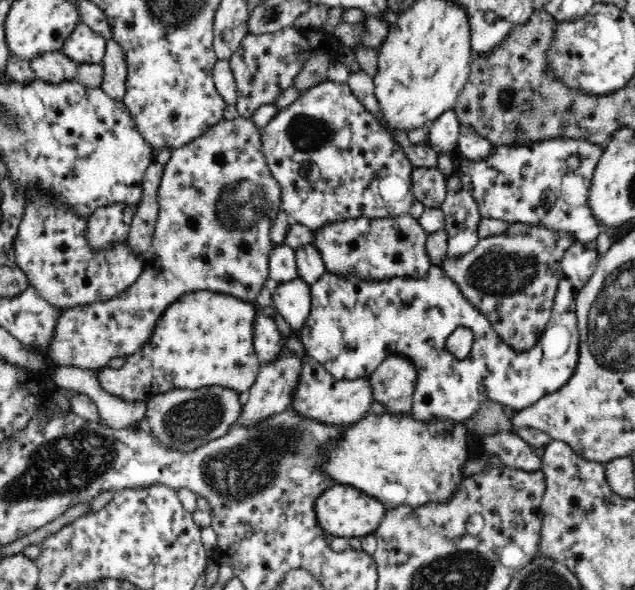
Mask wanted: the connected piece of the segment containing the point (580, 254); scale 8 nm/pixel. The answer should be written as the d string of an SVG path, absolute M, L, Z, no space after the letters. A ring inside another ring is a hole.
M576 241L571 248L568 248L559 265L560 277L549 320L535 346L527 350L515 351L507 344L497 334L491 321L467 301L455 281L447 275L441 265L434 265L427 278L423 280L403 276L374 282L354 276L325 273L311 285L311 312L298 336L306 354L336 379L355 380L369 377L383 360L391 356L391 353L401 353L411 358L419 372L411 410L417 419L423 421L449 419L463 423L471 418L480 404L487 399L518 411L531 406L542 396L558 391L573 376L579 360L579 331L575 302L577 294L595 272L599 260L600 255L591 245ZM459 326L469 328L473 332L472 349L465 359L457 359L444 349L446 338L449 338Z

